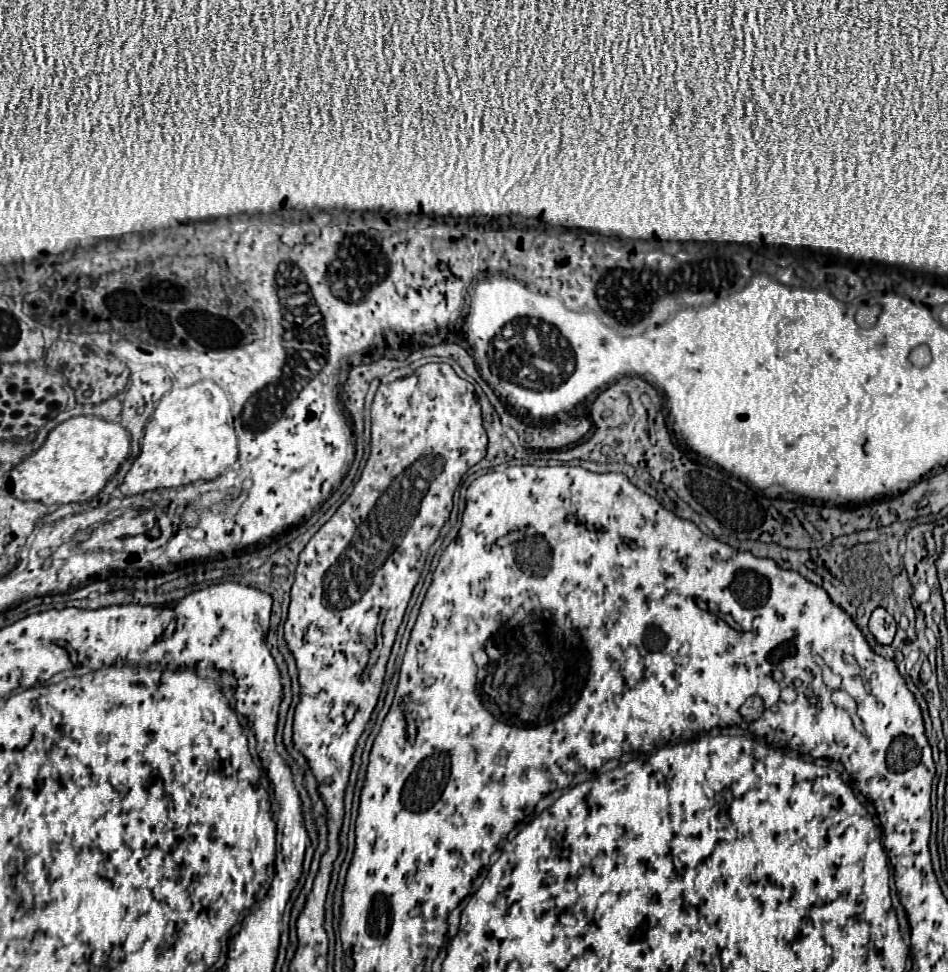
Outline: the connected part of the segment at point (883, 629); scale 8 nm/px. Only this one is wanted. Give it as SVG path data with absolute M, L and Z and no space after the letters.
M875 609L871 619L869 619L869 631L873 633L873 637L877 639L877 643L881 645L889 645L895 637L895 619L885 611L885 609Z

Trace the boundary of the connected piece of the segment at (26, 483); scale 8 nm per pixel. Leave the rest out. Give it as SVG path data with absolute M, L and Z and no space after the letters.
M93 415L71 417L47 435L39 451L31 453L9 471L11 493L21 501L39 501L43 505L85 503L105 487L127 455L129 435L121 423Z

